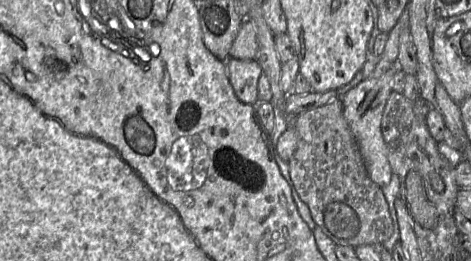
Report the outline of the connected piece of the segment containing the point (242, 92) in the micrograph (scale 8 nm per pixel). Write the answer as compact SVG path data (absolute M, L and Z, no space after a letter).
M229 57L226 61L227 76L236 97L244 103L256 107L257 84L263 73L261 65L256 60L242 60Z

